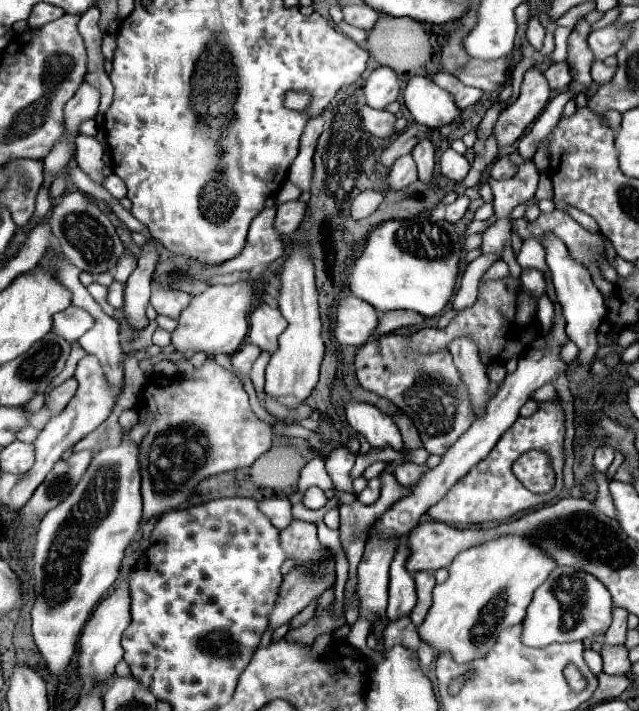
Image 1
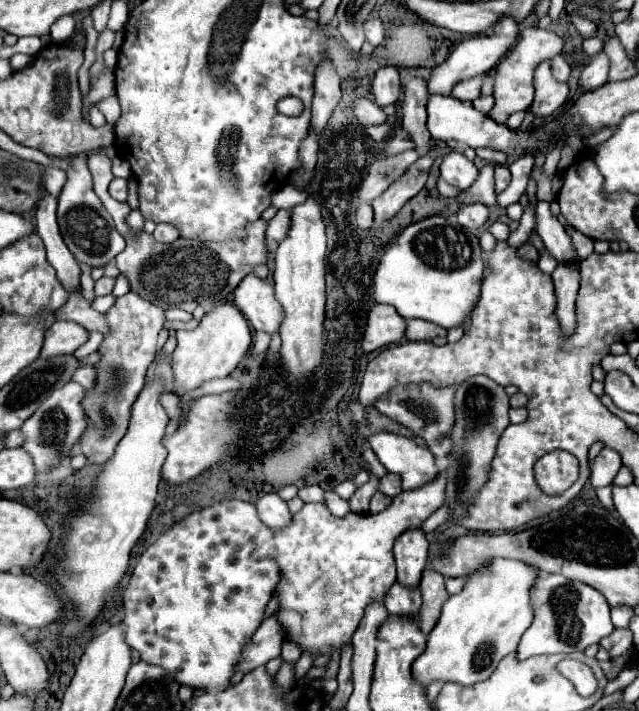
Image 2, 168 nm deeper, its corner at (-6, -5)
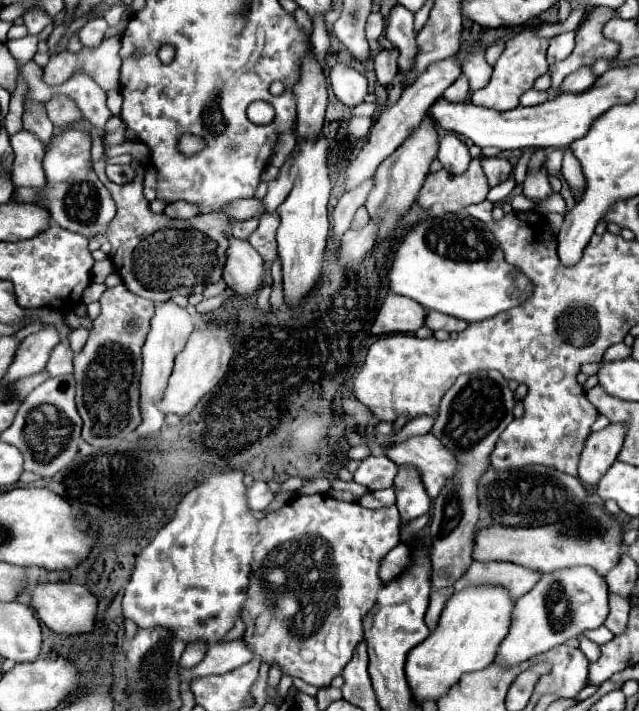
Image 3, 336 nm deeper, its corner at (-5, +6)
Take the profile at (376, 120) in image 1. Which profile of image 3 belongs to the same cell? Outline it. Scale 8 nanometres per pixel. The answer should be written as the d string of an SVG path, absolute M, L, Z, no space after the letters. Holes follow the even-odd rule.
M339 63L329 71L329 79L331 79L333 93L341 103L349 107L357 107L365 101L369 85L367 85L365 75L361 75L359 71Z

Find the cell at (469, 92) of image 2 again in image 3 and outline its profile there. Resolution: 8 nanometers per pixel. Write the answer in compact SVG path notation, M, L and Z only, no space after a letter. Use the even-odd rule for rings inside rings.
M461 75L455 83L451 83L451 85L445 89L443 97L445 97L447 101L457 103L457 101L465 101L467 91L469 91L469 79L467 79L465 75Z

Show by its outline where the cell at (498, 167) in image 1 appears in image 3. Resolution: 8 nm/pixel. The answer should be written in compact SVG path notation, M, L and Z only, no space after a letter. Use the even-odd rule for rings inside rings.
M483 157L481 163L483 163L483 171L485 171L491 187L505 181L509 177L509 173L513 171L513 165L505 157Z

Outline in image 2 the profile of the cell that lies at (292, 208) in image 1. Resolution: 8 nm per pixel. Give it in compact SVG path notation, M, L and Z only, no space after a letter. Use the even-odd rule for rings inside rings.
M278 210L276 216L268 222L268 228L266 228L266 246L268 246L268 252L276 252L278 248L278 242L282 242L288 234L288 228L290 228L290 212L288 210Z

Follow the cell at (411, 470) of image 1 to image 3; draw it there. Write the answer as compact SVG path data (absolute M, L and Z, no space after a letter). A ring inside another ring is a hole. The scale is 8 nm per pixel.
M371 455L365 461L361 461L359 469L353 475L353 481L365 485L369 491L385 489L393 487L397 471L397 465L393 465L393 461L389 461L385 455Z

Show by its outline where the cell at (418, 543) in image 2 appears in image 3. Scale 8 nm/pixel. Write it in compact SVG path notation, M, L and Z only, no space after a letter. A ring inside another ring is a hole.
M399 469L393 489L403 525L417 519L421 513L429 513L431 499L425 489L421 489L421 481L417 481L417 473L413 473L413 469Z

